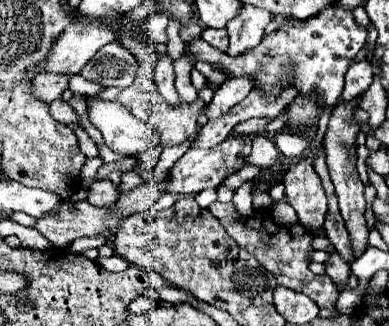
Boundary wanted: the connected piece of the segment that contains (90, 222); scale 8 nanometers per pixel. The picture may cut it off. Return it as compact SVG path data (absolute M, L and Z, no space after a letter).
M64 201L56 217L38 219L36 229L52 241L54 247L66 247L78 237L104 235L108 241L124 219L114 215L114 207L96 207L88 201Z

